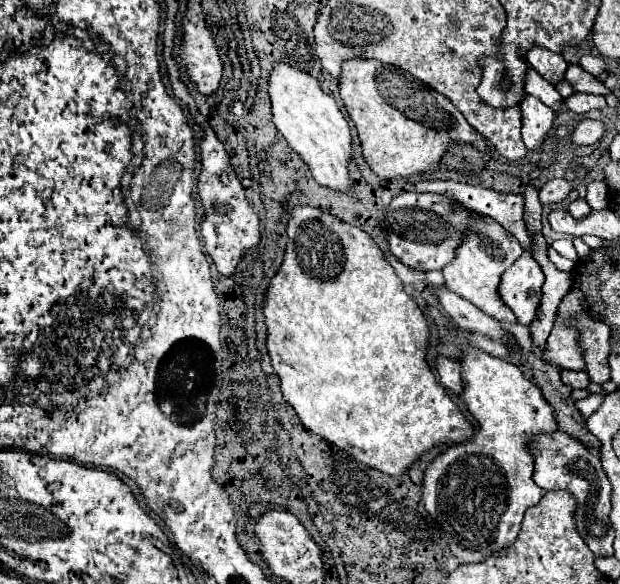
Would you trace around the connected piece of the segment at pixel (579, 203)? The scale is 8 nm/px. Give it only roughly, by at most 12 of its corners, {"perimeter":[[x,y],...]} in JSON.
{"perimeter":[[586,199],[570,203],[570,213],[580,219],[590,213]]}

